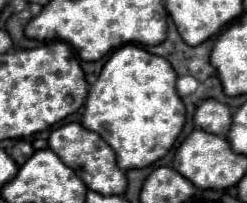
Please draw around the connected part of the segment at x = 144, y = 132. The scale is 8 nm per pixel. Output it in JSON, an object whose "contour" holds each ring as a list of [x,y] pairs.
{"contour":[[[123,45],[113,51],[95,85],[91,85],[83,125],[101,133],[105,143],[117,153],[117,165],[123,171],[149,167],[159,161],[177,141],[185,123],[185,105],[175,91],[177,75],[171,63],[137,45]]]}

